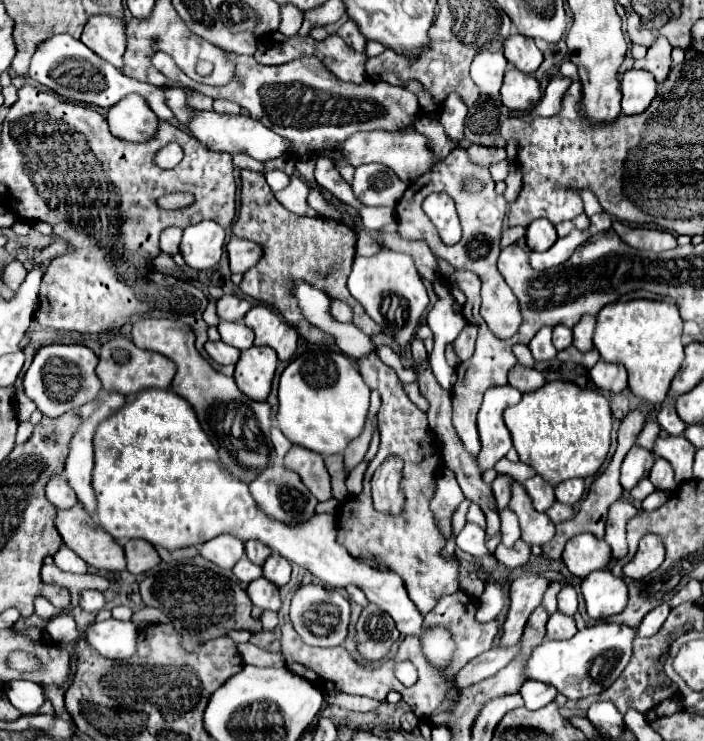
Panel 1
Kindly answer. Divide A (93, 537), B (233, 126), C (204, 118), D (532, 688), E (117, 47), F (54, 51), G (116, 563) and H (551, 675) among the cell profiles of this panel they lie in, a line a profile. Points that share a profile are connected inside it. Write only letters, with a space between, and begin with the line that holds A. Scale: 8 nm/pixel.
A G
B C
D
E
F
H

